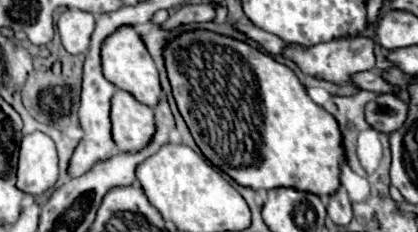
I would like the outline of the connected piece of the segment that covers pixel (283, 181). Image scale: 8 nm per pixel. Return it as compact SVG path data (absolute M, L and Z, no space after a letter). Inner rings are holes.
M210 31L182 33L168 43L164 59L176 105L196 145L238 185L266 191L290 187L318 197L338 191L340 167L346 161L342 131L338 121L308 97L292 69L244 41Z

